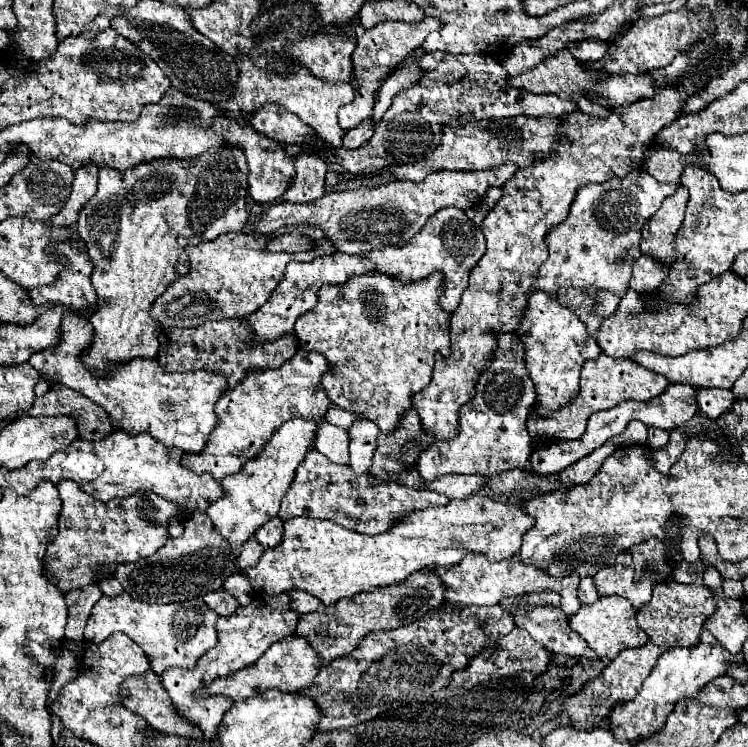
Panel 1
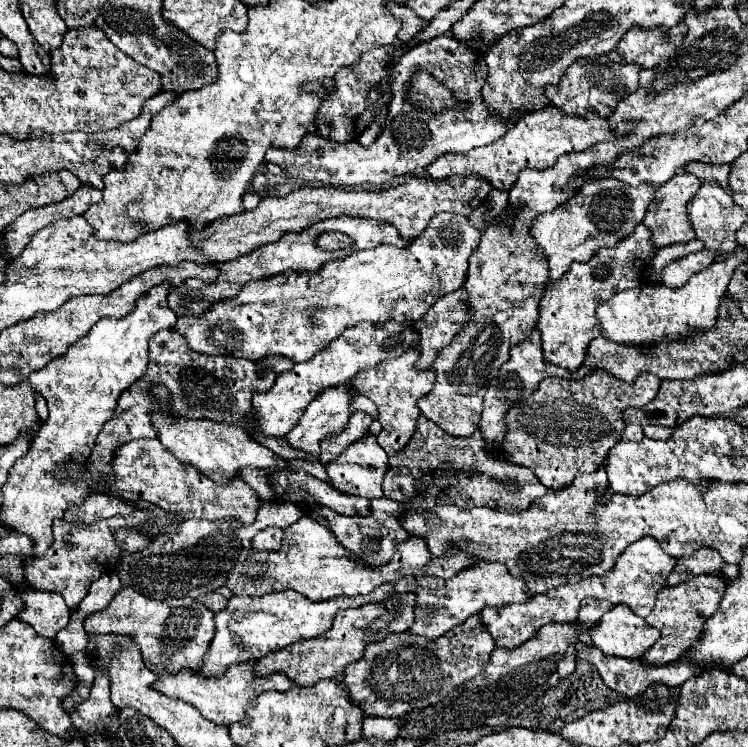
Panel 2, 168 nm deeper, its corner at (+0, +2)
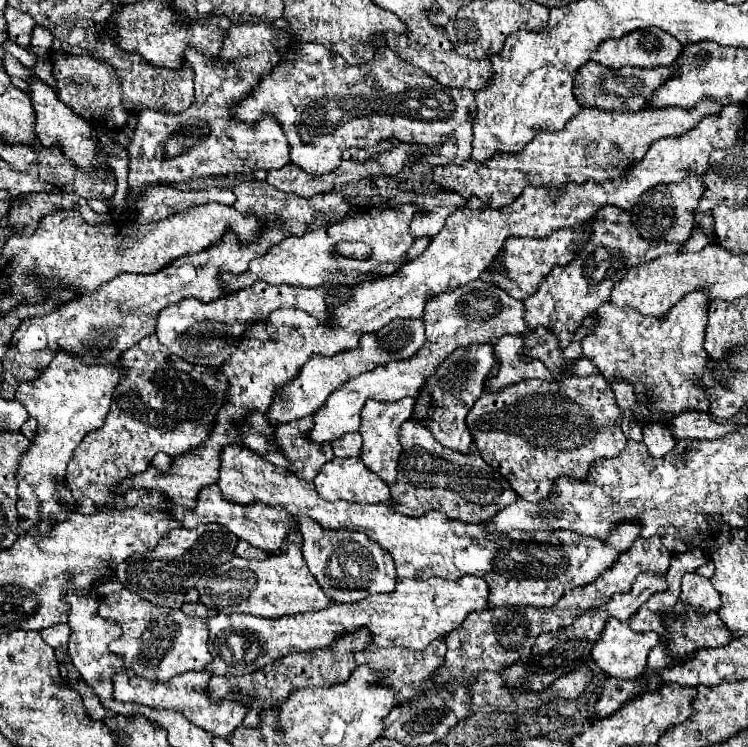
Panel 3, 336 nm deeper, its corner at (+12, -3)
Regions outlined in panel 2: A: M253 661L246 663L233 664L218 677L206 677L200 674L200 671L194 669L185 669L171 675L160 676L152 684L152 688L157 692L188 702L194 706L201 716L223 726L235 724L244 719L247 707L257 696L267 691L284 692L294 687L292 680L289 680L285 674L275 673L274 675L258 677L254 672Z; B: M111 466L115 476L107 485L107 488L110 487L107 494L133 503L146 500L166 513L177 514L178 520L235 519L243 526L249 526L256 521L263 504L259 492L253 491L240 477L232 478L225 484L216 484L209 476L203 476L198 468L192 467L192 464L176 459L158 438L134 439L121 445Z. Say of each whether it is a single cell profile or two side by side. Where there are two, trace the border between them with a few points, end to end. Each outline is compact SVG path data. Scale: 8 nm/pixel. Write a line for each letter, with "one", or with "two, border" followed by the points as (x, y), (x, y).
A: one
B: one

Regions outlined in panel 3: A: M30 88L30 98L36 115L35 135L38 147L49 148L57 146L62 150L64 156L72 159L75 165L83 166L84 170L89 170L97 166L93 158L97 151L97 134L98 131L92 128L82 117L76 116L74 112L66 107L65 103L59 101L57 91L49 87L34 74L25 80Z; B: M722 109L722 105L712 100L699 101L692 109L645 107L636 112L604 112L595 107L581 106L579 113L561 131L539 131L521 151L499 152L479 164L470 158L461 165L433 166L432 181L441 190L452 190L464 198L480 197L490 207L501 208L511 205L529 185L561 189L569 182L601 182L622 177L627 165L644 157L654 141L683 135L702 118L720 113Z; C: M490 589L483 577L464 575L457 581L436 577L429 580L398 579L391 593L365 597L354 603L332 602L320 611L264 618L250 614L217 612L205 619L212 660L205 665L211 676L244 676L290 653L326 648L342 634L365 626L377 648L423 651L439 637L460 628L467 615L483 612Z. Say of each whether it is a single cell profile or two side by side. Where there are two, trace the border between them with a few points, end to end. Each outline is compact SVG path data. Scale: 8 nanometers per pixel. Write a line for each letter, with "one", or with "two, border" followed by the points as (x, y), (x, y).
A: one
B: one
C: one

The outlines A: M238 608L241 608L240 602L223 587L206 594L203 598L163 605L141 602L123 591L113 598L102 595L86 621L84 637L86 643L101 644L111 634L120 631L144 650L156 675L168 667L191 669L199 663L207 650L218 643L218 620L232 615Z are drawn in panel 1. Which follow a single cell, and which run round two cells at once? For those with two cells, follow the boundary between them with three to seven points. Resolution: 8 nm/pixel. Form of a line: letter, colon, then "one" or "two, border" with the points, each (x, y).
A: two, border (203, 598), (211, 608), (220, 617)

